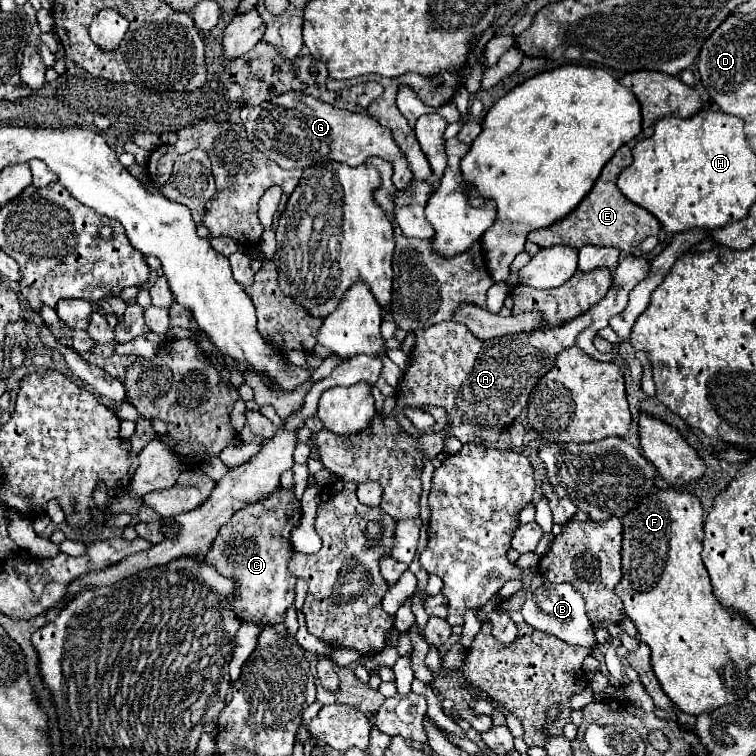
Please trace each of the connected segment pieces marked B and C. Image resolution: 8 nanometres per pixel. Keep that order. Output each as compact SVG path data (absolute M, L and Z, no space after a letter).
M538 573L530 587L526 589L526 603L522 607L522 615L524 621L534 629L556 635L558 639L570 645L580 645L588 649L594 649L596 645L594 629L584 611L584 599L570 583L550 583Z
M278 489L262 503L246 505L232 515L232 519L220 529L208 551L206 561L222 575L234 577L240 599L232 603L232 609L246 623L266 625L282 623L286 609L294 603L296 577L288 571L288 559L292 555L290 531L300 521L300 503L294 493Z

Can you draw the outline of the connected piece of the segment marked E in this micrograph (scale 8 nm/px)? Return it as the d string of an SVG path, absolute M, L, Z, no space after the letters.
M622 145L614 157L604 165L600 177L596 179L592 191L582 199L582 203L572 211L572 215L564 217L562 221L556 221L548 229L536 229L528 233L528 241L540 245L540 247L552 247L552 245L572 245L574 249L582 249L584 245L598 245L598 247L616 247L618 251L632 253L640 247L640 243L650 235L660 235L662 225L656 217L652 217L650 211L640 205L626 199L620 189L616 187L616 179L632 163L632 153L628 145Z

